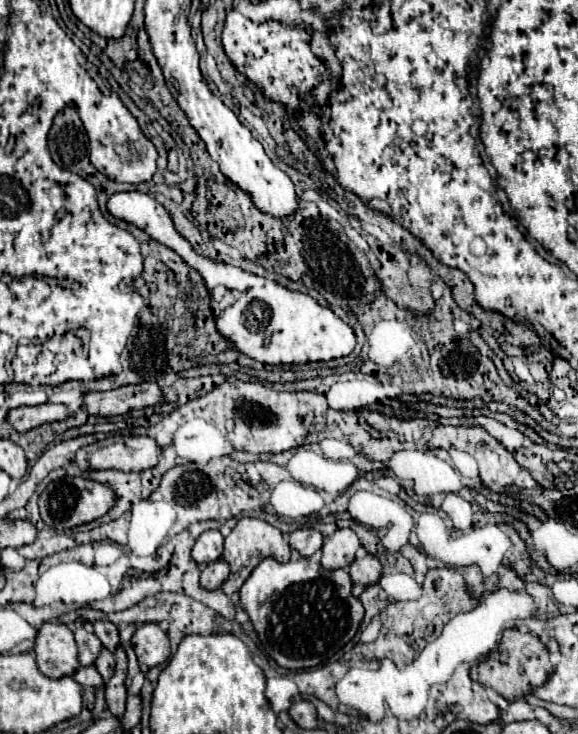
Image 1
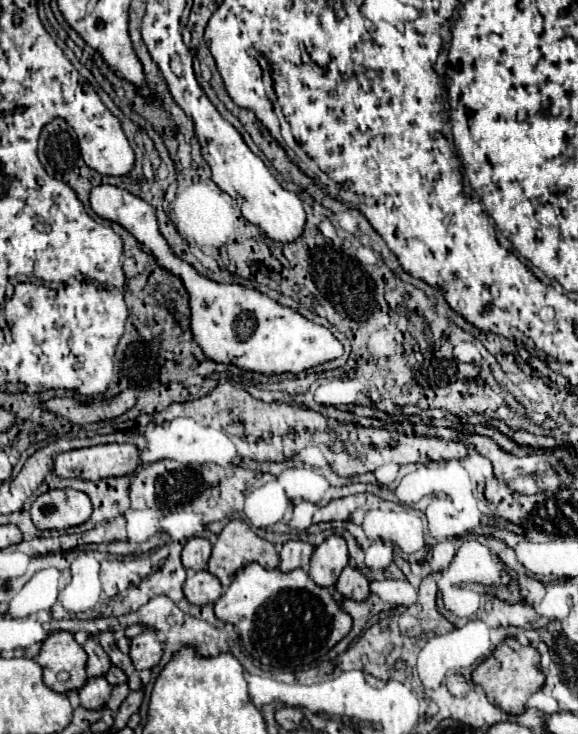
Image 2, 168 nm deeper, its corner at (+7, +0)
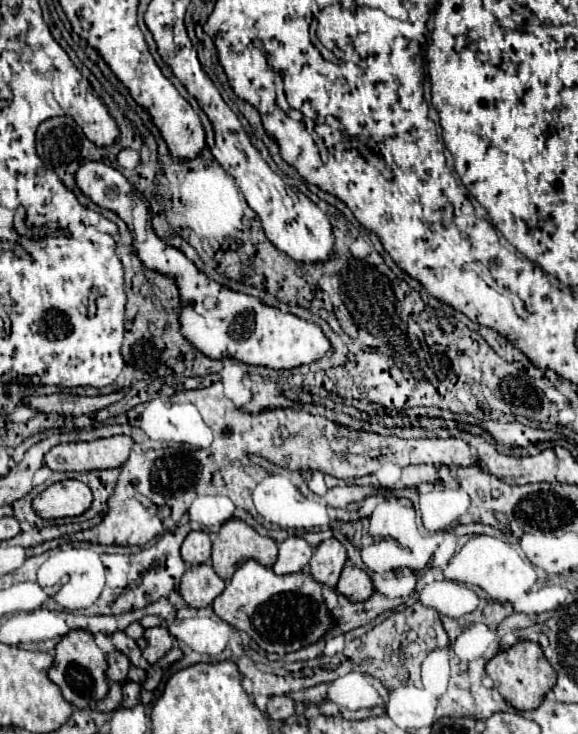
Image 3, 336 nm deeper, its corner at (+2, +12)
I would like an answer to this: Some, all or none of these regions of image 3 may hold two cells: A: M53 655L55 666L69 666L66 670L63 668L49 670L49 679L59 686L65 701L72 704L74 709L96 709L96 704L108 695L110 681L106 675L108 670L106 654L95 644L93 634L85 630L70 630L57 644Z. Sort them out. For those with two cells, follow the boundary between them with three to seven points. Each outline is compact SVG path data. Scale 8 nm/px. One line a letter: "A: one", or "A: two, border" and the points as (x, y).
A: one

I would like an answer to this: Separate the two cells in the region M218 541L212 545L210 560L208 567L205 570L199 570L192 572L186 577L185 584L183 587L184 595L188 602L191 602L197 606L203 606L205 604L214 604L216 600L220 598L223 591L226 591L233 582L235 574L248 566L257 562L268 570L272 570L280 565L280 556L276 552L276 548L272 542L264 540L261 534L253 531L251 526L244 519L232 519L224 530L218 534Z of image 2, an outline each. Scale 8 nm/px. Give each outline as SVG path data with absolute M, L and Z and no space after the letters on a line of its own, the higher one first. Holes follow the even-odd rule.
M232 519L226 526L224 530L218 534L218 541L212 545L210 560L208 563L207 570L219 578L222 585L223 591L226 591L230 587L230 584L233 582L235 574L248 566L248 564L253 564L257 562L268 570L272 570L280 565L280 556L276 552L276 548L272 542L264 540L261 537L261 534L256 531L253 531L251 526L244 519Z
M207 569L192 572L186 577L183 591L188 602L197 606L214 604L223 594L219 578Z

